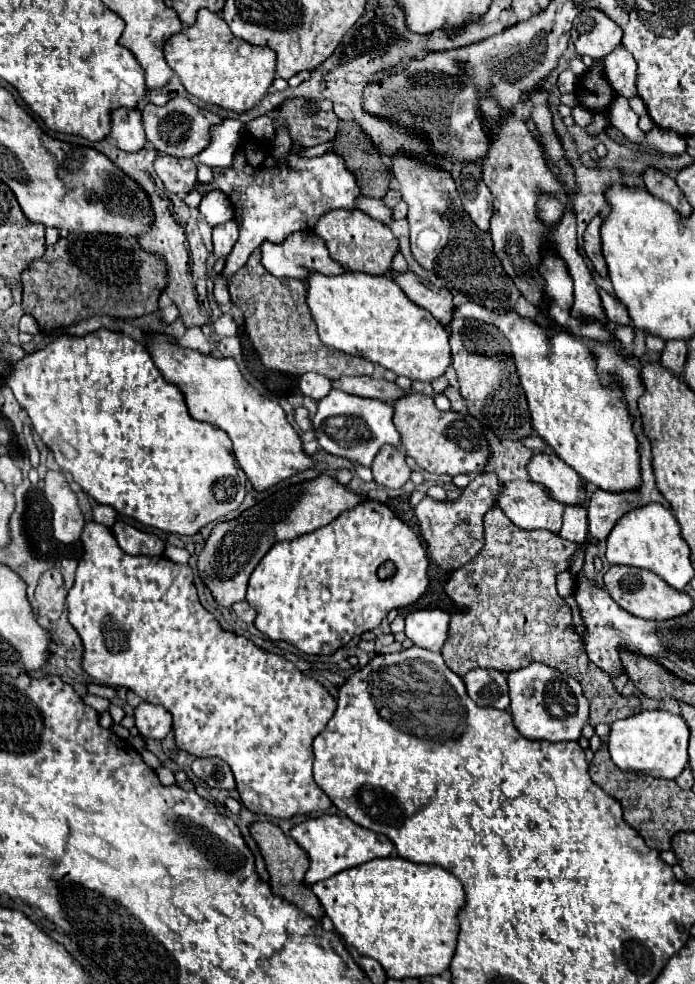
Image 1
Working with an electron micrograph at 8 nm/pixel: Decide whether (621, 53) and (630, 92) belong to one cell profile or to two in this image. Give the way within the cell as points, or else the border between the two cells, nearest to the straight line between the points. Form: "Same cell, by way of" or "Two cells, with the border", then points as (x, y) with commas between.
Same cell, by way of (629, 70)

